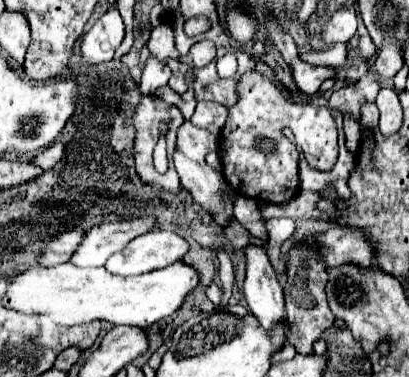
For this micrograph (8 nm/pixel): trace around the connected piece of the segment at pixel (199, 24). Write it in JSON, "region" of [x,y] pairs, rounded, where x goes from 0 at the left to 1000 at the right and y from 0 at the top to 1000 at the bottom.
{"region":[[[479,42],[457,53],[450,64],[450,85],[472,98],[506,82],[516,72],[511,50],[501,42]]]}

